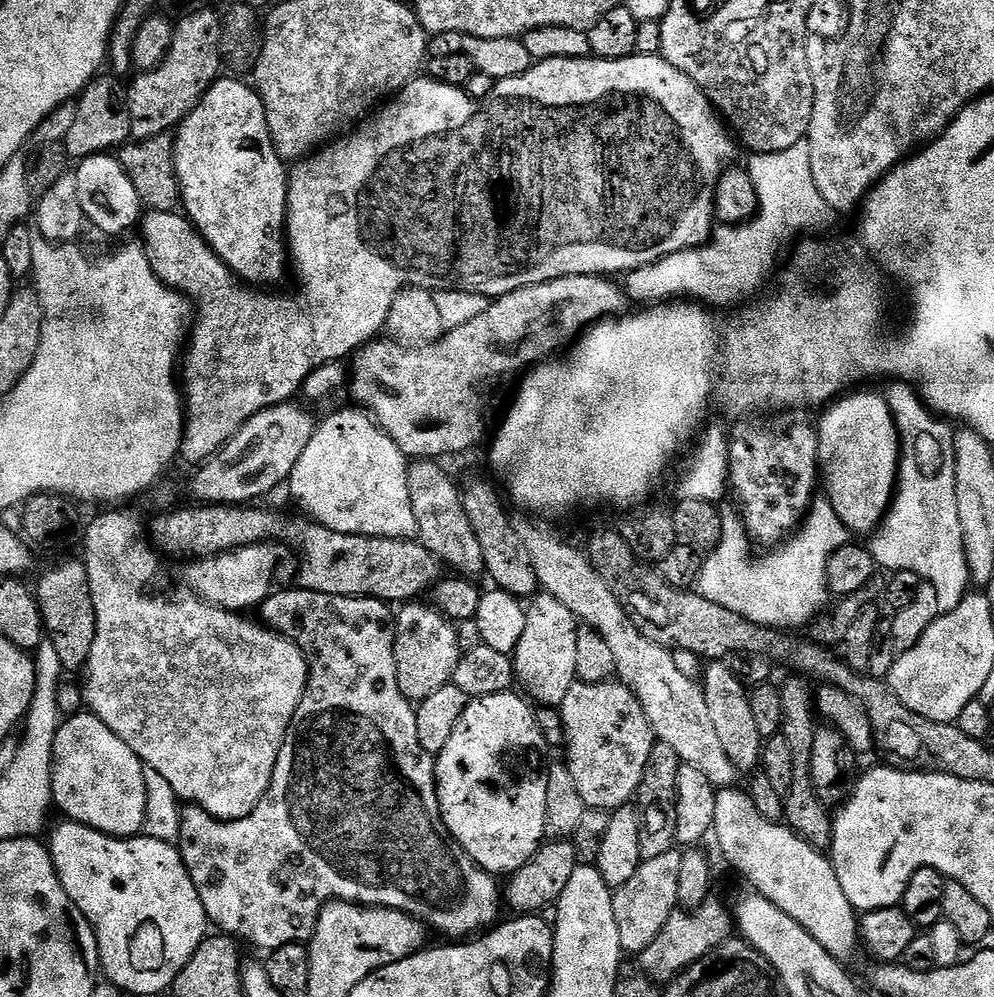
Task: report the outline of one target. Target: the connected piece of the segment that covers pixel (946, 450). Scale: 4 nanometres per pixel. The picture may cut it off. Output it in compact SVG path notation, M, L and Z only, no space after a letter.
M893 384L896 385L892 393L887 393L886 399L892 407L896 429L900 432L900 474L896 477L896 495L892 497L892 507L884 517L884 523L871 533L870 551L878 562L904 560L903 571L918 574L921 581L932 584L934 590L938 590L938 606L941 613L945 613L957 608L970 592L966 550L962 546L962 522L958 518L958 498L954 494L954 428L947 419L938 419L937 413L920 399L920 393L912 384Z

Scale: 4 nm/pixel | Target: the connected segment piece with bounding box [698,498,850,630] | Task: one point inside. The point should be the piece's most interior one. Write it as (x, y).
(784, 589)

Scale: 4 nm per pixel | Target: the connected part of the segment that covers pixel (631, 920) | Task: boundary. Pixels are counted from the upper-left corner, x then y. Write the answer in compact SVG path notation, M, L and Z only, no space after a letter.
M683 851L658 854L658 858L643 861L637 872L621 888L612 893L614 922L618 922L618 942L625 953L638 954L662 934L662 926L670 922L670 914L678 911L678 874Z

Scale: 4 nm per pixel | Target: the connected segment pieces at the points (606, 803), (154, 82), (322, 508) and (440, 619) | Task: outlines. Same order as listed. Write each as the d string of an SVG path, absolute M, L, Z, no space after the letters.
M610 679L605 684L576 682L570 686L559 710L564 727L564 748L568 752L566 763L570 774L574 774L578 794L584 799L585 805L605 810L617 810L627 805L639 793L644 773L648 770L652 747L658 742L636 695L615 679Z
M209 10L179 17L172 29L172 45L166 58L156 69L140 72L137 80L127 85L133 141L149 140L179 128L180 123L196 109L198 102L216 83L222 69L223 38L222 20L216 14Z
M356 406L351 407L317 423L310 442L302 450L302 456L288 475L286 488L292 491L293 498L309 512L305 513L315 523L330 530L338 530L338 534L416 540L418 522L414 519L408 490L409 457L404 456L402 450L398 450L390 434L382 431L367 412Z
M408 602L394 616L396 641L394 642L394 666L398 678L398 690L407 700L419 702L430 698L442 686L452 683L452 675L461 658L460 639L456 624L441 609L431 603Z

